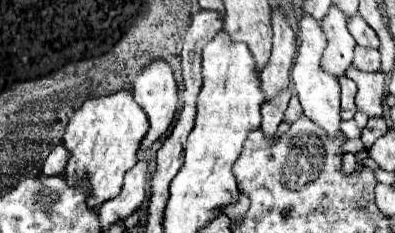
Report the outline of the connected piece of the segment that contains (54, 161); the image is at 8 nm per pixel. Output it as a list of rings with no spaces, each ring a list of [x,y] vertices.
[[[59,142],[59,144],[55,144],[55,146],[51,148],[47,160],[43,162],[41,172],[45,172],[45,174],[59,174],[59,172],[65,170],[67,160],[69,160],[69,150],[65,148],[63,142]]]

